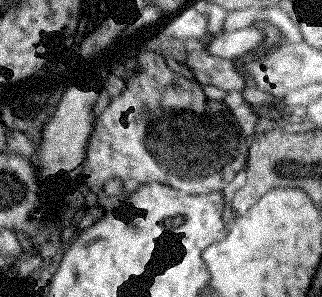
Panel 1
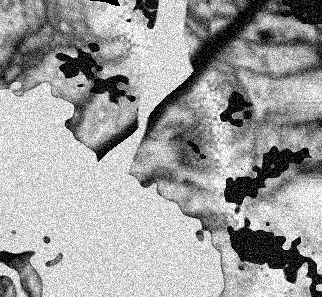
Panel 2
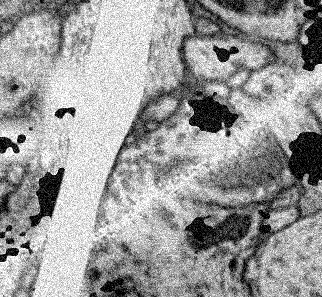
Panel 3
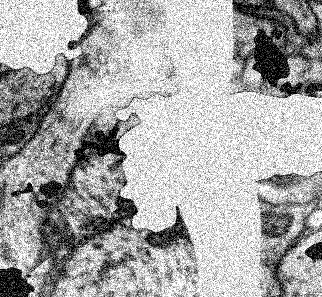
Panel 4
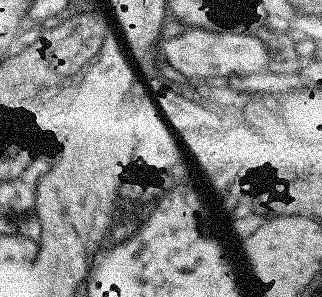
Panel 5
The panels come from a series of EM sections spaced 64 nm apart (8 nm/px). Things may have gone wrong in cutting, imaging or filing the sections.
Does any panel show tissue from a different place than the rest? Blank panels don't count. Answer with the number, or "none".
none

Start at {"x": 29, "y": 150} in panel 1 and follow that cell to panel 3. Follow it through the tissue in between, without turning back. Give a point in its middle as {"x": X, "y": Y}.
{"x": 15, "y": 176}

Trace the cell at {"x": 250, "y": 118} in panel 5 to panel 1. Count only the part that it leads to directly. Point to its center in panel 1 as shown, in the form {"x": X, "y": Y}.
{"x": 321, "y": 111}

